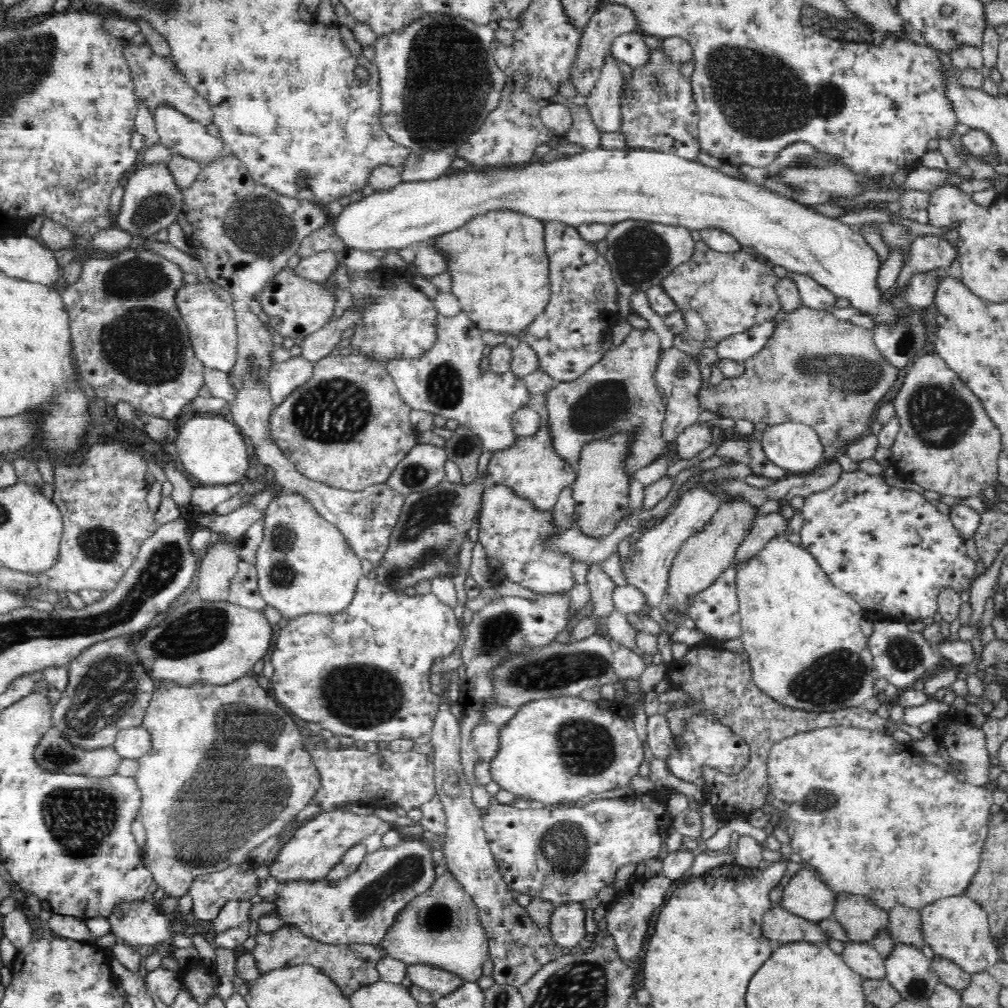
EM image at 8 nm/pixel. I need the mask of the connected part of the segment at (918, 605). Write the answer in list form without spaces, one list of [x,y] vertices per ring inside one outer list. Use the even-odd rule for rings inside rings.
[[[862,469],[842,471],[836,484],[804,497],[798,513],[804,517],[800,539],[829,576],[830,581],[856,600],[866,617],[896,618],[910,622],[932,617],[937,608],[938,588],[954,586],[957,592],[969,587],[977,576],[976,562],[968,556],[965,538],[953,526],[948,514],[936,509],[923,494],[892,486],[884,472],[868,473]]]

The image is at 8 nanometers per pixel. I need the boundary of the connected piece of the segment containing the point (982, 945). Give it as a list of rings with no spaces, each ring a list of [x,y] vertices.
[[[961,893],[936,897],[919,908],[921,931],[924,941],[938,955],[942,955],[960,965],[966,972],[986,971],[1002,960],[1000,945],[989,929],[987,912],[976,899]]]

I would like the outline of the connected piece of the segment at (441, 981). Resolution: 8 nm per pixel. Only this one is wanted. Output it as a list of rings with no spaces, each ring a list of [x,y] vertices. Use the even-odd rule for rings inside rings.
[[[426,963],[405,964],[405,976],[408,976],[412,984],[425,989],[435,997],[450,992],[461,983],[460,976],[456,973]]]

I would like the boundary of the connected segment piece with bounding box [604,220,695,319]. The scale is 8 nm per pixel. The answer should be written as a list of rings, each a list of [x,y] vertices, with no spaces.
[[[623,220],[610,226],[605,236],[608,249],[604,259],[615,288],[615,312],[618,316],[623,319],[630,315],[629,298],[632,293],[645,292],[653,284],[662,284],[676,267],[690,260],[695,247],[690,231],[683,226],[647,220]]]

